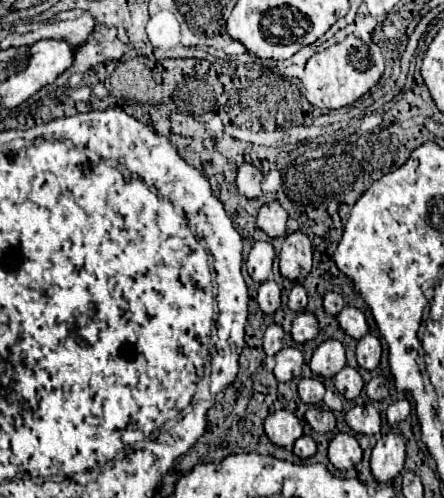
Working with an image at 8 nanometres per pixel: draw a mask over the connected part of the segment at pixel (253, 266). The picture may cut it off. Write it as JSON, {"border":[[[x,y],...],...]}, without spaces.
{"border":[[[258,240],[248,254],[248,274],[254,282],[264,282],[272,272],[274,262],[274,246],[268,240]]]}

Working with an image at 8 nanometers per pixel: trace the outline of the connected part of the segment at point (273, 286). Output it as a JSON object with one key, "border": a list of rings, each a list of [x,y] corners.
{"border":[[[266,280],[264,284],[260,284],[256,300],[264,314],[276,312],[276,308],[280,306],[280,286],[274,280]]]}

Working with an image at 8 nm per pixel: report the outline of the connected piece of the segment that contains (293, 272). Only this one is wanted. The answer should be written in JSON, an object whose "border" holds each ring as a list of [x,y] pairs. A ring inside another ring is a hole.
{"border":[[[304,232],[286,236],[280,252],[280,274],[292,282],[300,282],[312,268],[312,240]]]}

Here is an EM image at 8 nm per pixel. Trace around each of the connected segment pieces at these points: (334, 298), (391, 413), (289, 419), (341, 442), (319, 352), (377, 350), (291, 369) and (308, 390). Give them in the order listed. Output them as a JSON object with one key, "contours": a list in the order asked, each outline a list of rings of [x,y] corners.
{"contours":[[[[326,292],[324,296],[324,310],[332,316],[336,316],[344,308],[344,298],[340,292]]],[[[406,398],[392,402],[392,404],[388,406],[388,410],[386,410],[386,418],[388,418],[388,424],[390,424],[390,426],[400,424],[402,420],[406,420],[408,414],[410,414],[410,402],[408,402]]],[[[278,410],[266,418],[264,432],[278,446],[292,446],[304,434],[304,428],[296,414],[290,410]]],[[[336,432],[328,446],[328,458],[338,470],[350,470],[362,460],[360,442],[348,432]]],[[[328,338],[324,340],[312,354],[310,360],[310,368],[316,376],[334,376],[336,372],[340,372],[346,366],[346,350],[344,344],[336,338]]],[[[366,334],[364,338],[358,340],[356,360],[362,368],[374,370],[380,364],[380,356],[382,356],[382,346],[380,346],[380,340],[374,334]]],[[[286,346],[282,348],[276,356],[274,356],[274,376],[280,380],[280,382],[290,382],[294,378],[300,376],[302,372],[302,352],[294,346]]],[[[312,376],[312,378],[302,378],[302,380],[298,382],[298,394],[300,394],[300,398],[302,398],[306,404],[318,404],[318,402],[322,402],[324,392],[326,392],[326,388],[324,388],[322,380],[316,378],[316,376]]]]}

